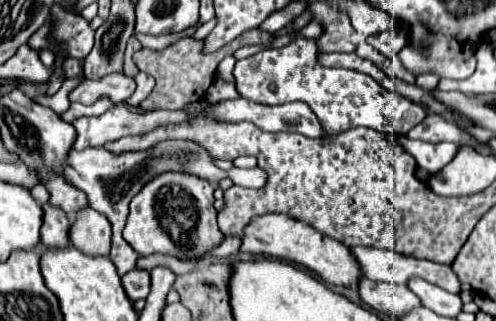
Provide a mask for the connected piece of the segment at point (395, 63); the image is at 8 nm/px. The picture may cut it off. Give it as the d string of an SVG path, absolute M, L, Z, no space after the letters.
M380 57L380 61L376 61L376 63L380 63L378 67L384 69L392 79L400 79L400 81L406 81L406 83L414 83L414 79L416 79L412 73L408 73L408 71L400 65L398 59L386 59L386 57Z

